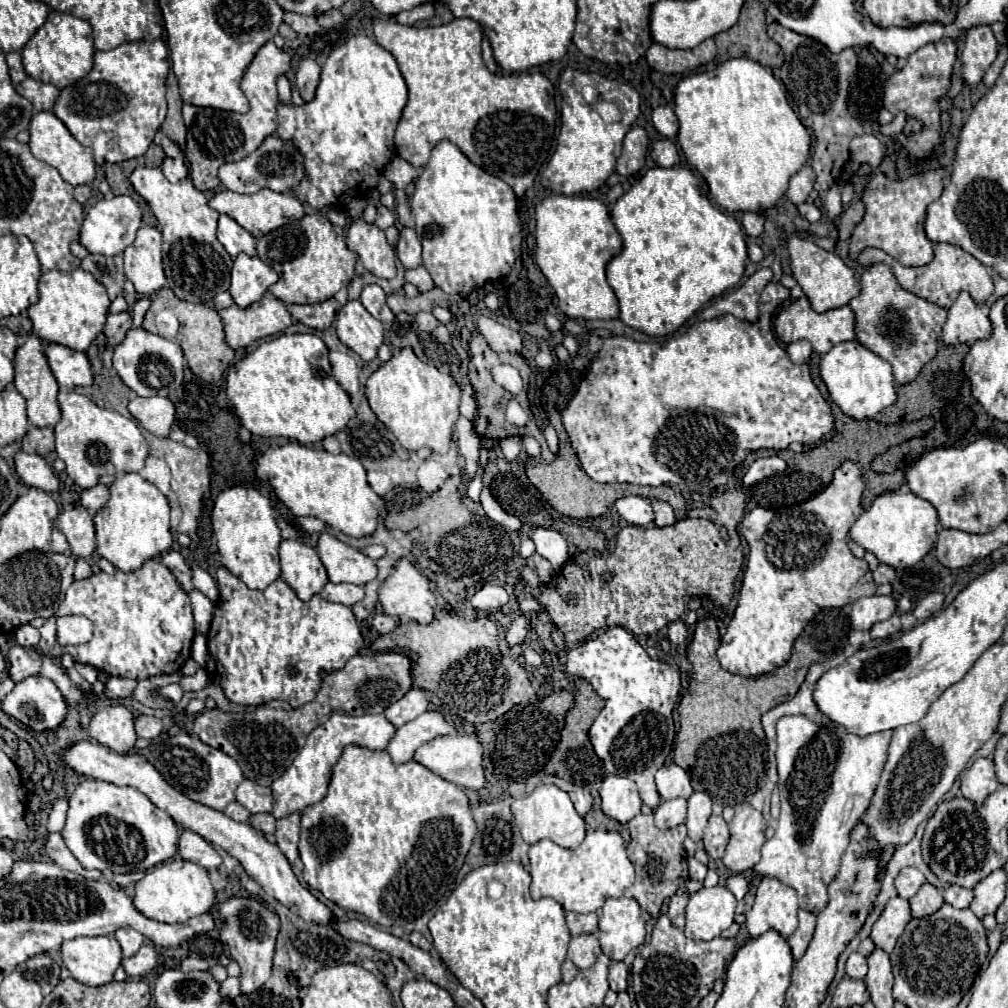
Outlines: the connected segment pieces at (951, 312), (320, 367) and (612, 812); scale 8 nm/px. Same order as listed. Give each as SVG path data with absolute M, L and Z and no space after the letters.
M960 293L948 309L948 319L942 327L942 341L946 345L958 345L988 339L990 335L992 325L986 311L978 307L968 293Z
M294 333L262 341L258 349L228 369L226 397L250 433L286 437L302 445L336 435L354 413L348 393L332 377L328 349L318 335Z
M606 777L600 787L600 799L604 815L618 823L628 823L640 813L642 807L636 783L628 777Z

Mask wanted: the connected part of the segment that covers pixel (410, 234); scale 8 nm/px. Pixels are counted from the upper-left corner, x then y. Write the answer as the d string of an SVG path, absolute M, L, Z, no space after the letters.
M402 227L400 229L400 239L396 243L396 253L398 253L398 257L400 257L400 261L406 269L422 265L422 261L420 261L422 247L420 247L420 241L418 241L412 227Z

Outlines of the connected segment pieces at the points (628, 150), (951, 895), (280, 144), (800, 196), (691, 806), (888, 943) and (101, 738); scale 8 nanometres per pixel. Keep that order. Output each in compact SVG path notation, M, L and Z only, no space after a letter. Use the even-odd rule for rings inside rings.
M632 127L624 137L624 149L616 163L616 173L634 175L644 167L648 151L648 137L642 127Z
M950 885L948 889L944 889L942 897L944 897L946 903L950 903L956 909L964 909L972 903L972 891L964 889L964 887L958 887L958 885Z
M270 135L254 153L250 153L242 161L224 163L218 169L218 177L222 185L234 193L256 193L264 187L276 193L290 193L292 187L298 185L304 177L304 161L300 157L300 151L290 141L280 141L276 135Z
M804 165L796 175L790 177L790 187L788 187L788 193L786 197L794 203L794 205L800 205L806 201L806 197L810 195L812 191L812 185L814 185L814 179L816 179L816 173L810 165Z
M692 793L692 797L688 797L686 827L688 827L688 837L692 841L696 841L696 843L702 841L704 825L708 823L710 813L712 813L712 801L706 793Z
M892 897L882 915L878 917L878 921L872 925L872 933L870 939L874 941L874 945L878 949L884 949L886 953L892 953L896 939L900 937L900 933L904 933L906 923L910 921L910 905L906 899L902 897Z
M120 703L96 711L90 719L88 731L100 745L106 745L118 753L128 753L136 741L134 715Z

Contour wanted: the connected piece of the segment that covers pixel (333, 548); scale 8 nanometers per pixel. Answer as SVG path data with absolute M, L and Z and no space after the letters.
M330 533L320 535L316 551L318 551L320 561L324 563L324 567L328 571L328 579L332 583L366 585L368 581L376 579L376 573L378 575L388 573L386 575L388 577L394 568L392 567L392 551L388 551L388 547L386 547L383 560L376 562L372 561L368 555L364 555L362 551L342 543L340 539L336 539Z

